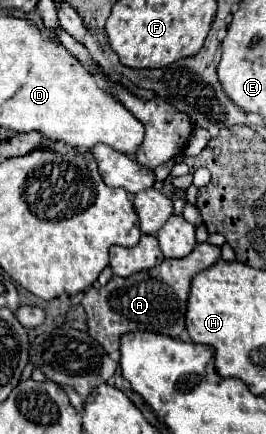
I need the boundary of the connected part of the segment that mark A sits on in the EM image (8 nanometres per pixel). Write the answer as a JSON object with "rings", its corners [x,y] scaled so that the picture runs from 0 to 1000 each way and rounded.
{"rings":[[[763,558],[741,562],[695,594],[620,594],[590,618],[538,622],[485,641],[425,636],[395,659],[335,664],[335,673],[320,668],[305,705],[327,724],[327,770],[380,788],[402,811],[447,806],[447,783],[462,770],[523,760],[673,779],[695,760],[695,696],[718,641],[741,627],[801,613],[823,599],[823,581],[823,567]]]}

